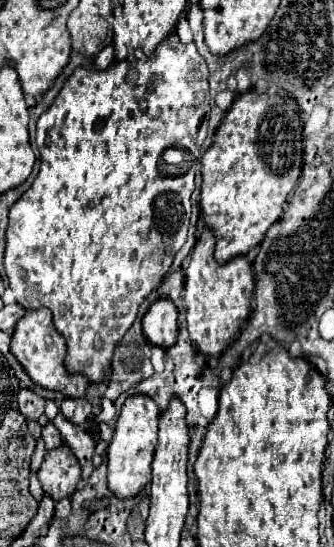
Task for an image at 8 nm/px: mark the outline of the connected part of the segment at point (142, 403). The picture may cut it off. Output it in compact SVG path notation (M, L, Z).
M145 394L127 396L115 424L113 440L107 450L109 456L107 482L109 488L115 490L119 498L135 496L151 480L151 462L157 446L157 420L159 420L159 408L155 406L153 398L147 398Z

